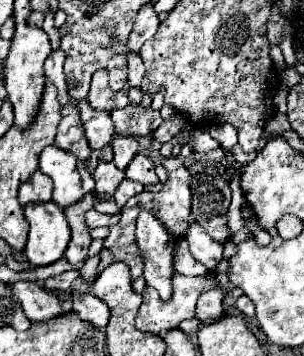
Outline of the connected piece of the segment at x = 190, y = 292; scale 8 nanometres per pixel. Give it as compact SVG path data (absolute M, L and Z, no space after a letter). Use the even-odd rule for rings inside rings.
M174 273L174 277L178 277L178 283L174 285L172 297L168 301L162 301L158 297L158 293L154 293L150 287L144 287L144 291L142 291L144 301L142 301L142 305L138 309L138 315L136 315L136 327L140 331L162 335L162 333L166 333L170 329L176 329L184 319L194 317L196 303L198 303L198 297L202 295L202 291L210 291L210 289L218 287L218 279L212 273L206 273L206 275L200 275L200 277L184 277L180 273Z

